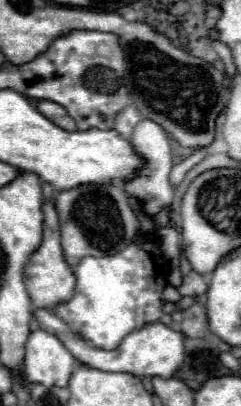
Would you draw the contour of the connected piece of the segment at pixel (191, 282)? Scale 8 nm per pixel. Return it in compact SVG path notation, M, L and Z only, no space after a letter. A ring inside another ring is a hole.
M190 271L190 273L184 277L184 281L182 281L182 285L180 285L178 291L180 291L180 295L200 297L200 295L206 293L206 289L208 289L208 281L206 281L200 273Z

